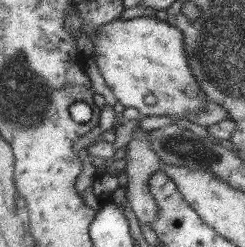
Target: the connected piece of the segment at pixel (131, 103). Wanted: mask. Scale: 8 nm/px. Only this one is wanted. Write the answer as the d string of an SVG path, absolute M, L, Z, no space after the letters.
M155 16L115 19L97 27L91 37L91 57L97 66L94 70L99 71L117 103L124 108L134 107L141 117L170 118L187 118L188 113L202 110L206 96L189 70L183 34L176 27Z

